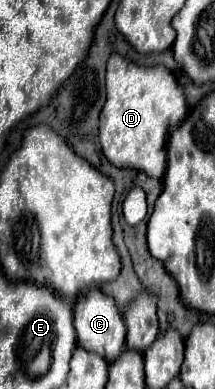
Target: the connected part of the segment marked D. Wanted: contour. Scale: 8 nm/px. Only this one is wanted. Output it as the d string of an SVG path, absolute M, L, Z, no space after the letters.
M114 53L106 71L106 105L100 117L100 145L106 159L116 167L144 171L150 177L164 177L166 139L170 129L186 119L184 89L176 83L164 65L138 67L126 57Z

